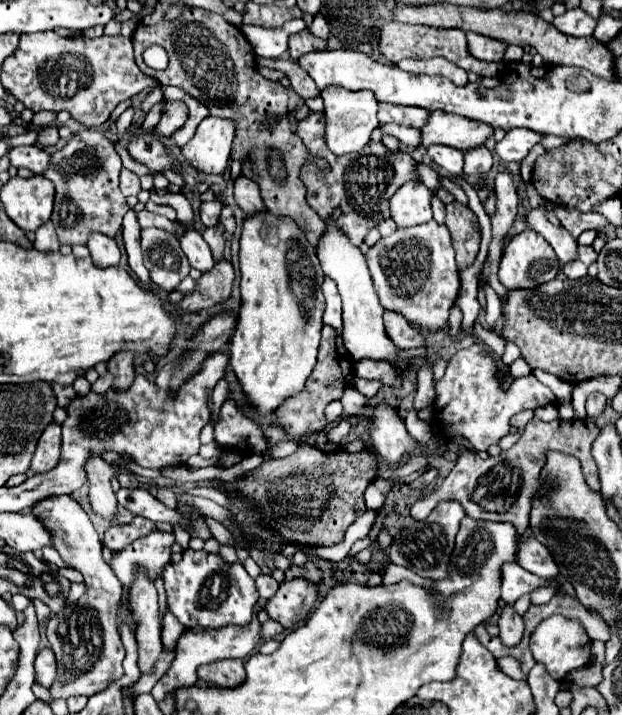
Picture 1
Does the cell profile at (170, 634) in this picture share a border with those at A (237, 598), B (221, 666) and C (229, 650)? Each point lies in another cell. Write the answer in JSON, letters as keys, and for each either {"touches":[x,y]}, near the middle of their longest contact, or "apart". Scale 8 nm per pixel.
{"A":{"touches":[176,617]},"B":"apart","C":{"touches":[178,640]}}

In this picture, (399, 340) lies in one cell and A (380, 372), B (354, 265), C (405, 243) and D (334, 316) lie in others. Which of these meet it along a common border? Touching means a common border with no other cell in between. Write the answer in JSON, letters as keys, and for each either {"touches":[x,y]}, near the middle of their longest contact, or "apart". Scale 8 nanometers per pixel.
{"A":"apart","B":{"touches":[392,341]},"C":{"touches":[405,319]},"D":"apart"}

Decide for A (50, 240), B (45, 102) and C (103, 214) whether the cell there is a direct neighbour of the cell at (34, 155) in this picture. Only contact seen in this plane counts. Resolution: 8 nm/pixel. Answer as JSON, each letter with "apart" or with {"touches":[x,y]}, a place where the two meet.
{"A":"apart","B":"apart","C":{"touches":[49,164]}}

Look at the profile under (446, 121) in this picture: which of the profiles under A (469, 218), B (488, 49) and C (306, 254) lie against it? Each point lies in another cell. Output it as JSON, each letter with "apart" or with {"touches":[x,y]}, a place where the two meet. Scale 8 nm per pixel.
{"A":"apart","B":"apart","C":"apart"}

